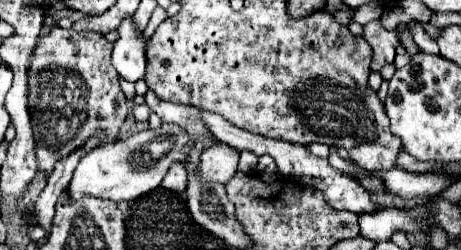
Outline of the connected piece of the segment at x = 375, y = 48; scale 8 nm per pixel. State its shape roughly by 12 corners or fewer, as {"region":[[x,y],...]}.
{"region":[[380,22],[364,26],[372,46],[372,70],[392,62],[402,68],[410,54],[398,32],[388,32]]}

